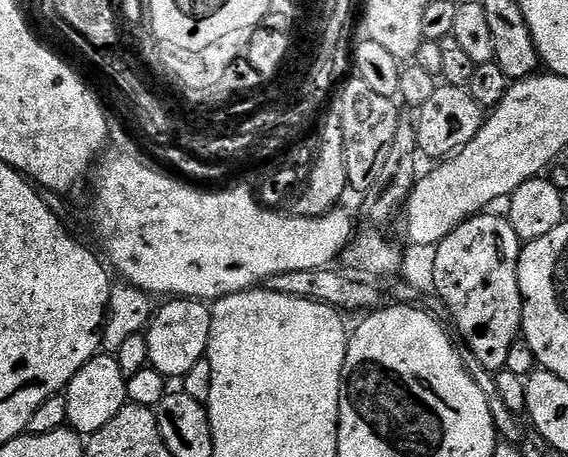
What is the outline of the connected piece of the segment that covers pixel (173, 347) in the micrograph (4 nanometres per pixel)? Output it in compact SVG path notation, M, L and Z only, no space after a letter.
M179 296L173 297L171 300L165 301L168 302L164 307L157 309L155 313L151 316L151 321L146 327L146 337L148 339L148 360L151 366L151 369L157 370L160 374L163 374L165 379L176 380L183 379L186 372L190 372L190 368L194 368L194 364L198 364L198 360L202 360L206 357L208 352L208 341L210 340L210 320L212 319L211 309L203 301L197 300L195 298L182 298Z

